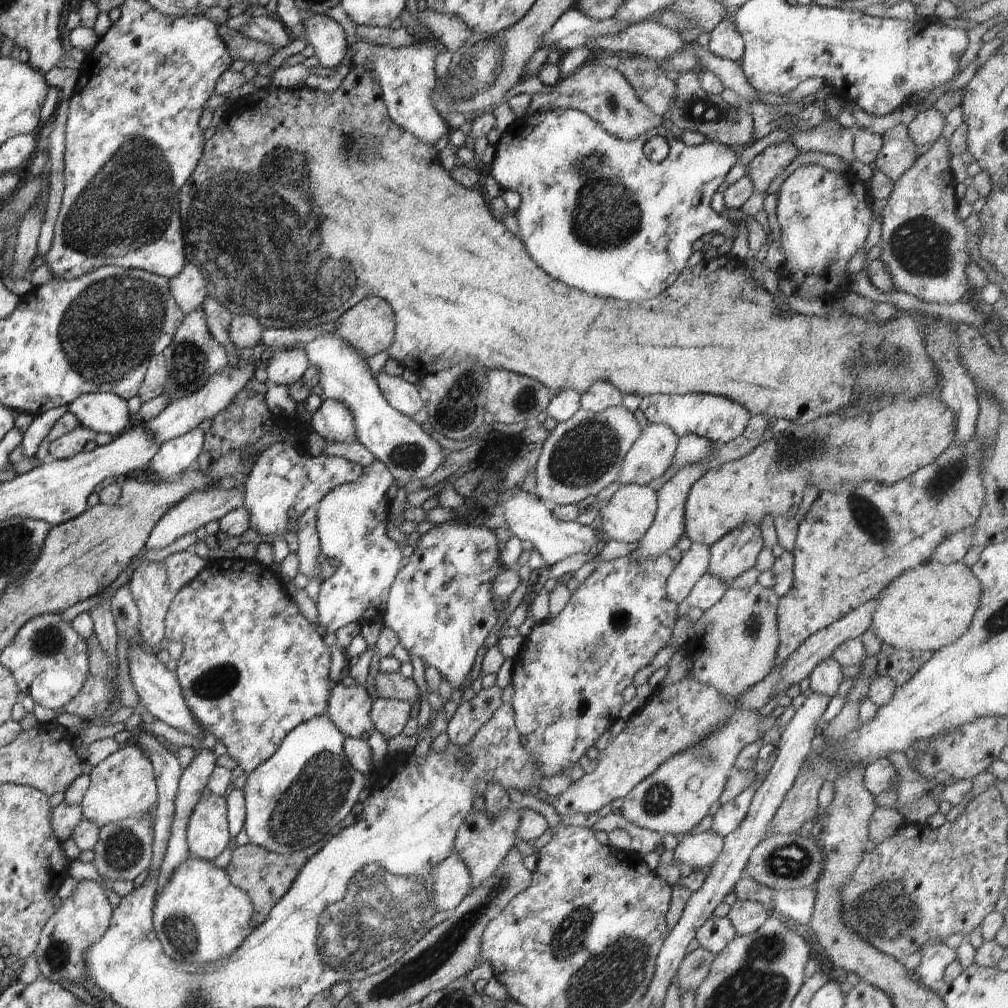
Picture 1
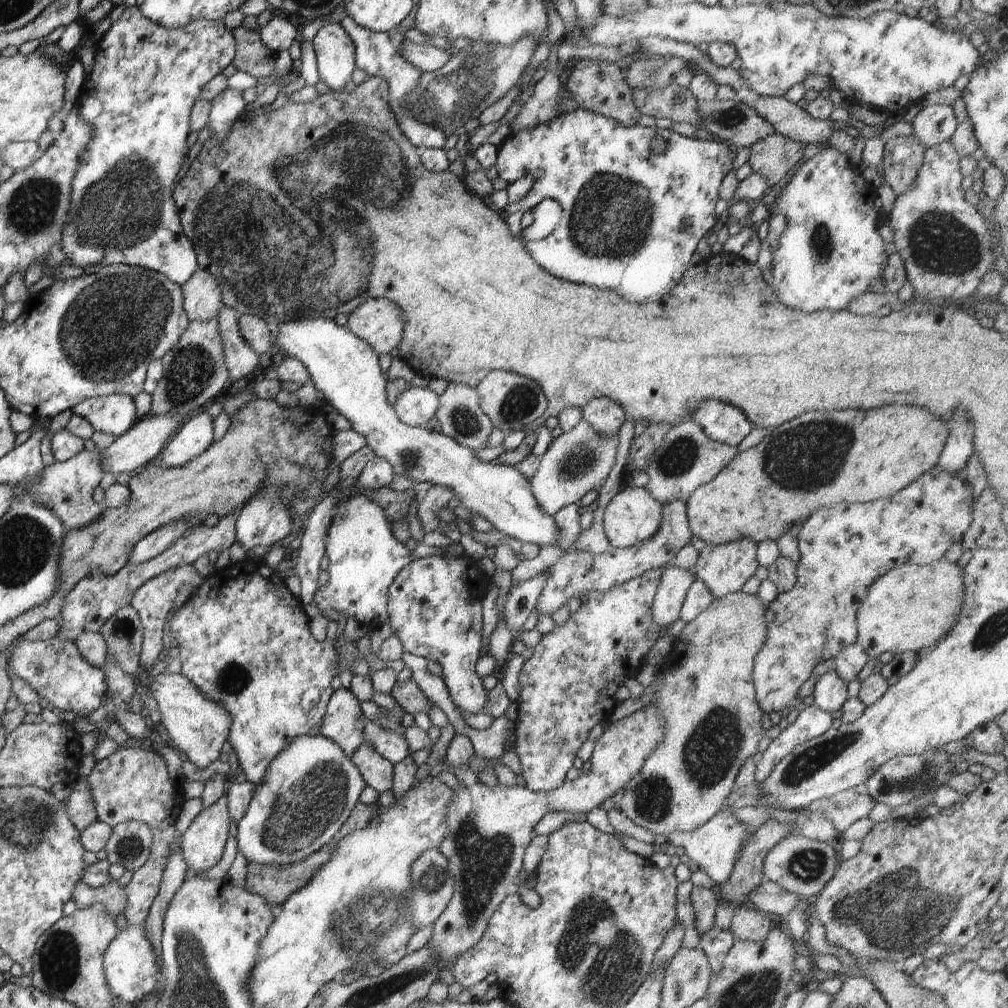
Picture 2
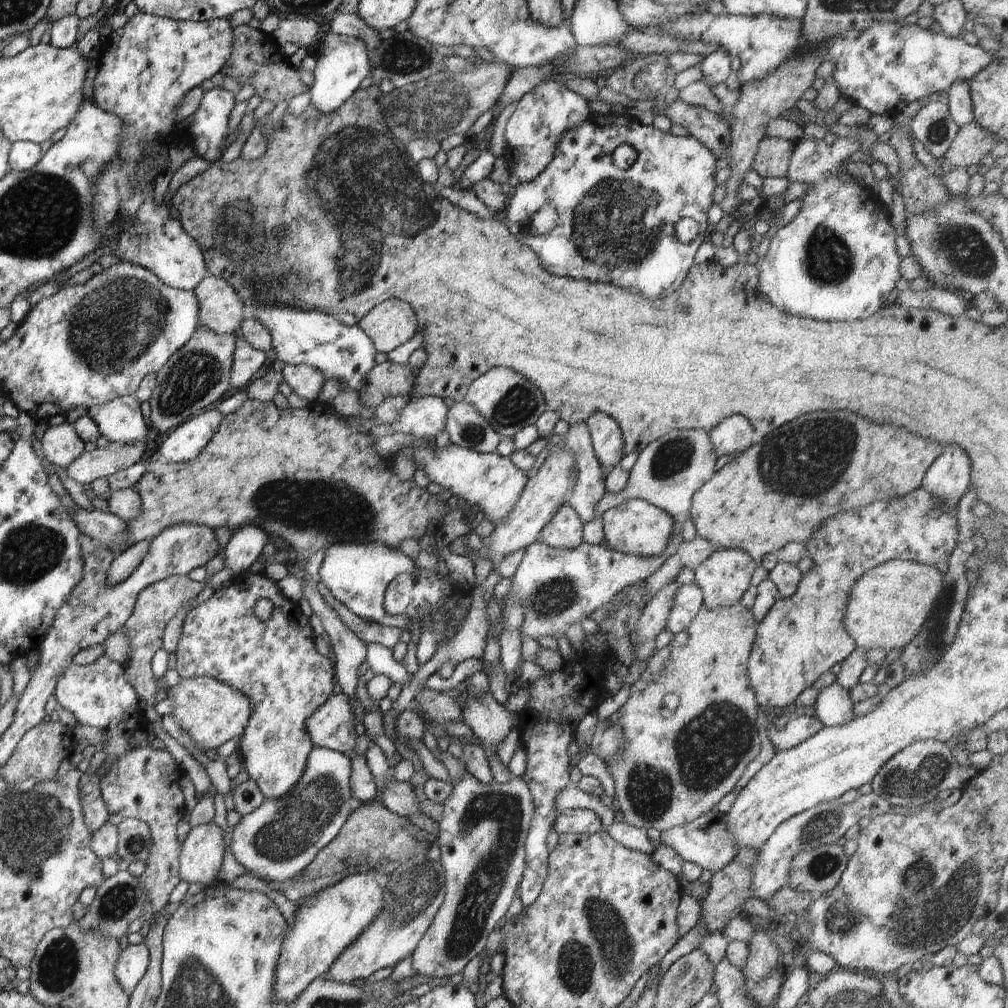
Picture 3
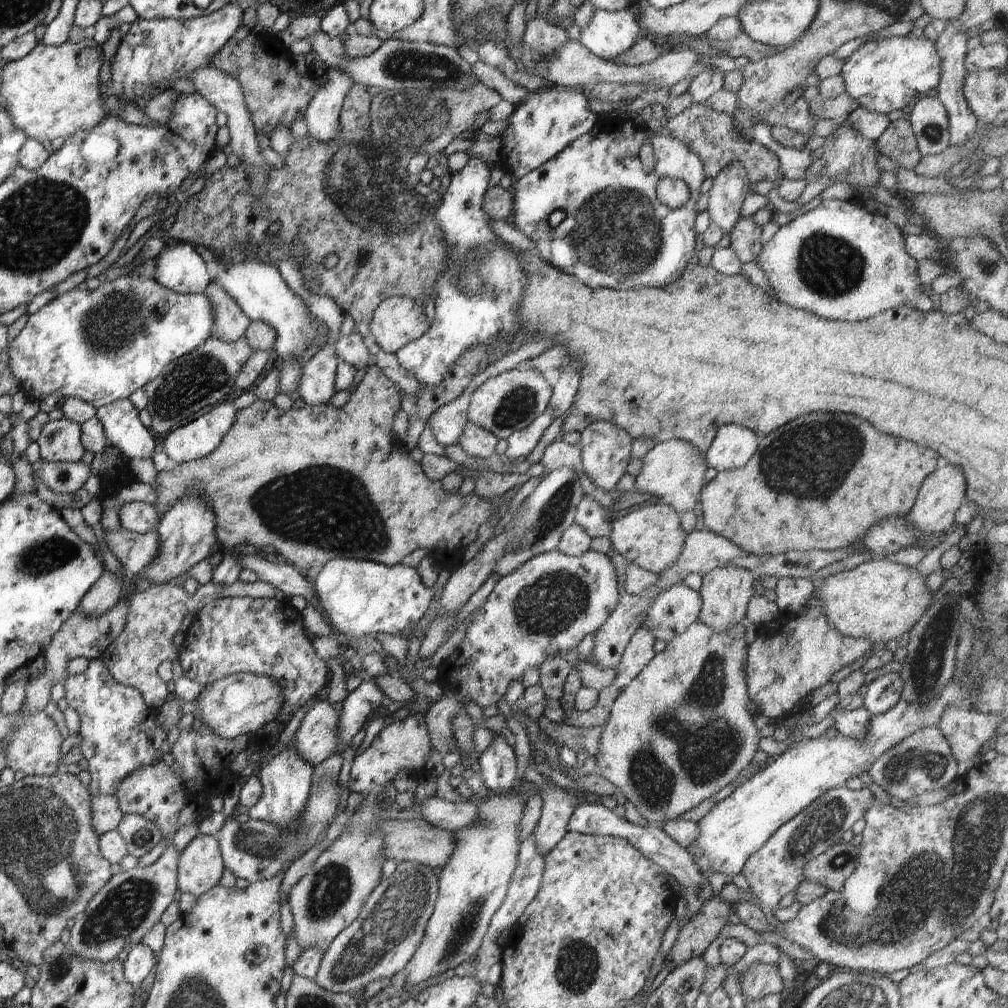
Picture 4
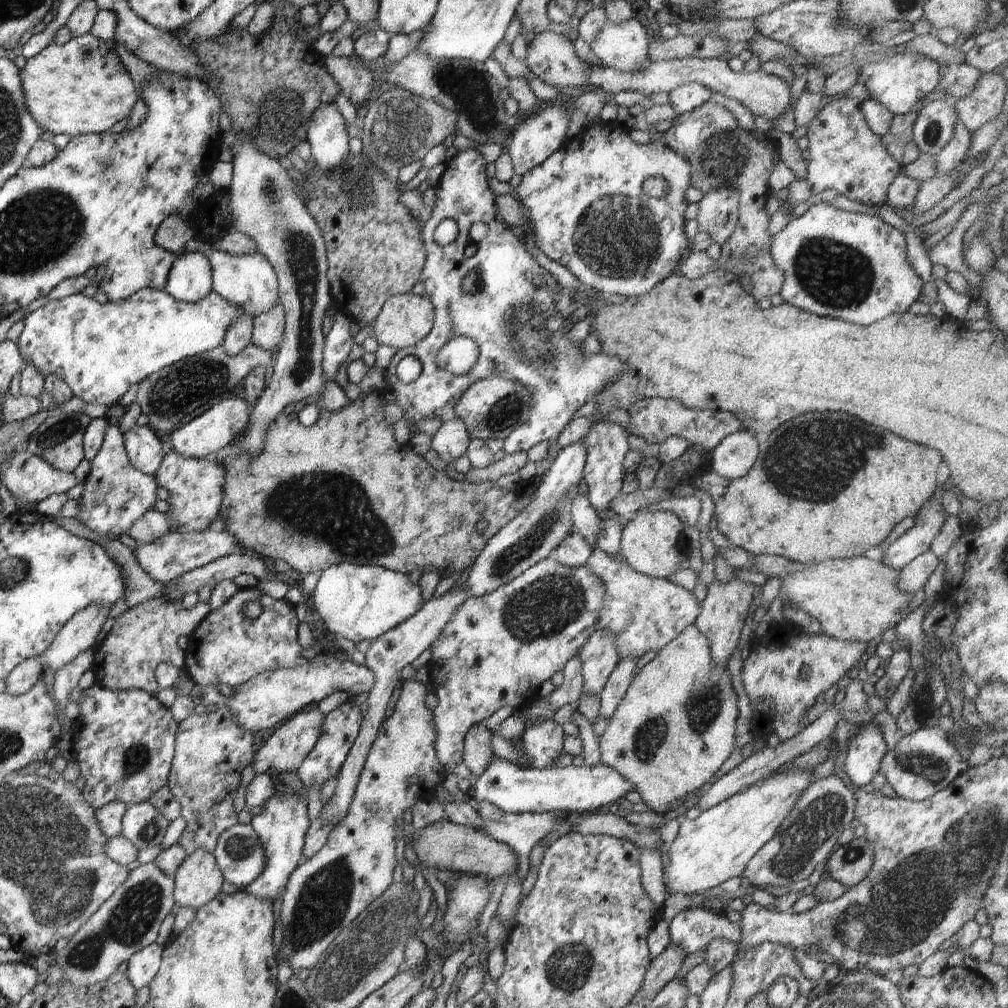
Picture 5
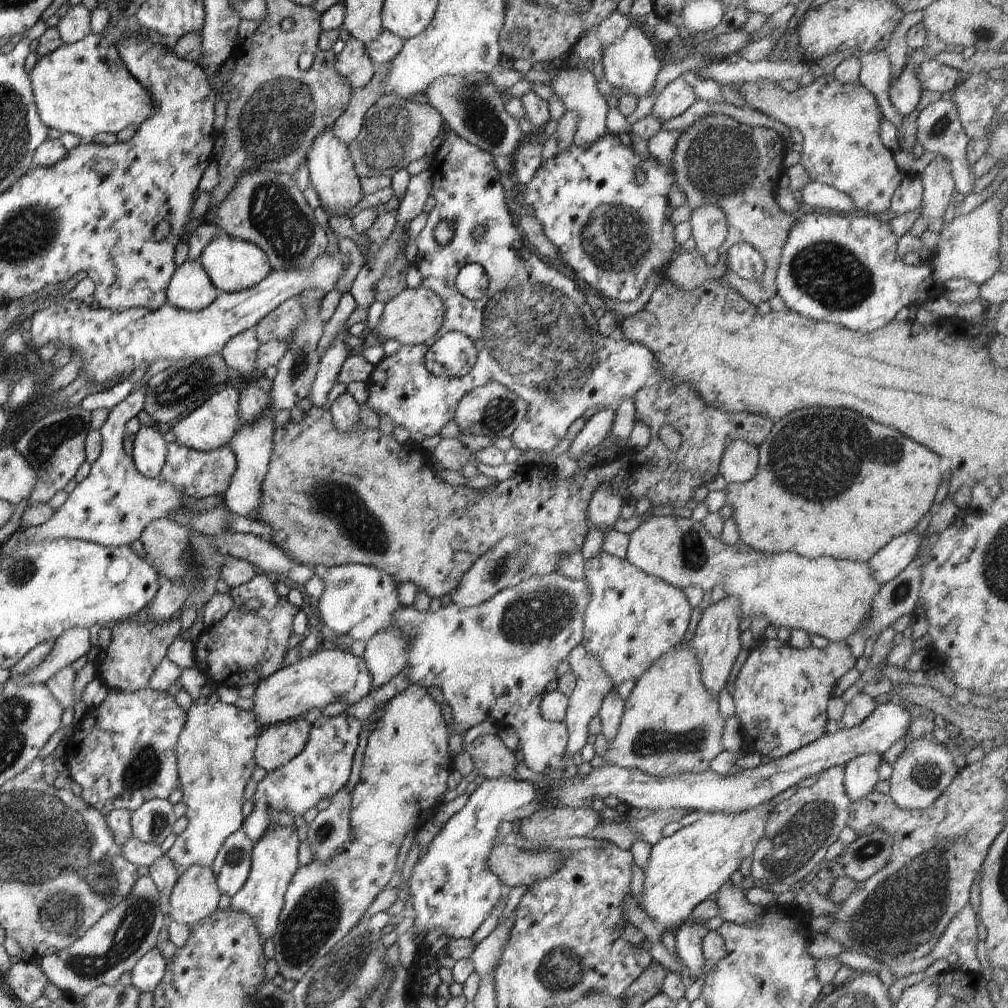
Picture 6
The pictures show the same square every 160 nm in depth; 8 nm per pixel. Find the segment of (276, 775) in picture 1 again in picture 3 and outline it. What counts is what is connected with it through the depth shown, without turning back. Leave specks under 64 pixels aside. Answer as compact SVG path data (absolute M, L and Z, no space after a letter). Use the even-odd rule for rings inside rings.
M313 746L299 782L280 798L265 798L255 811L243 816L233 828L230 847L234 858L249 871L248 874L275 882L277 889L285 881L294 881L296 876L315 859L320 850L336 838L351 815L350 802L354 798L350 786L351 770L351 760L345 754L326 747Z

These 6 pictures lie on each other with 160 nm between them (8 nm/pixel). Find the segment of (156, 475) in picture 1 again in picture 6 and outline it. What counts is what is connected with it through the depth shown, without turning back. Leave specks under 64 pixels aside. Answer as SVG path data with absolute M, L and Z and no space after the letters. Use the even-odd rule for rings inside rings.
M225 384L221 392L210 396L200 408L192 410L180 419L171 429L176 442L181 446L199 451L209 452L226 446L237 434L240 426L238 418L239 391L231 384Z

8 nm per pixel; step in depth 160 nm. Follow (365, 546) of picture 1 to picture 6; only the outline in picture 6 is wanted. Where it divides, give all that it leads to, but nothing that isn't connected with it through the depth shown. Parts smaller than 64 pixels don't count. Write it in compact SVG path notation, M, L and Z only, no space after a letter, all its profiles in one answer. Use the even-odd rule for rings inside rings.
M341 565L334 568L318 566L313 571L326 585L319 599L321 625L338 633L345 634L356 641L370 641L378 632L392 624L396 610L401 602L398 586L384 572L366 565Z

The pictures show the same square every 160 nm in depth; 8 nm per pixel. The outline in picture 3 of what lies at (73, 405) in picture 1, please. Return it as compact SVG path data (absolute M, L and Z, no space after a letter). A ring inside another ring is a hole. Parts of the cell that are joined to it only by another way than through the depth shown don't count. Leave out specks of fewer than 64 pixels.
M124 395L91 406L87 415L110 443L146 443L150 425L142 416L140 404L136 397Z

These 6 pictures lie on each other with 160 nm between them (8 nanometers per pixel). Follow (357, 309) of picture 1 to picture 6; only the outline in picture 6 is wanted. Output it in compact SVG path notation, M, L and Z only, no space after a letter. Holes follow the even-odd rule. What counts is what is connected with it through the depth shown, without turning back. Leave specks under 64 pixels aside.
M422 286L416 289L405 289L384 306L375 333L382 341L392 339L397 340L401 345L409 346L425 344L438 333L444 316L444 302L436 292Z

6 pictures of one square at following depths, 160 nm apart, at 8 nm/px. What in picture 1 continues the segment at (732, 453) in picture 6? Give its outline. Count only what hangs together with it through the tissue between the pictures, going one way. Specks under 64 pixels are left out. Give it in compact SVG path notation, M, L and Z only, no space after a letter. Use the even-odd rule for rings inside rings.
M686 393L683 395L653 394L641 398L640 410L649 423L664 423L681 439L695 434L707 438L714 445L725 445L738 438L747 426L751 414L737 402L710 393Z

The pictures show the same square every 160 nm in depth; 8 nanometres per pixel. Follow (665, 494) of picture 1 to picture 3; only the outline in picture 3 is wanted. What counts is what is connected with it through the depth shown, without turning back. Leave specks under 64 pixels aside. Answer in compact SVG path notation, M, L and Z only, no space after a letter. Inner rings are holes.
M673 518L673 520L671 541L664 548L662 554L653 557L623 553L601 544L591 545L584 542L572 550L553 549L542 542L529 544L524 558L513 575L514 580L512 580L511 588L507 594L515 594L520 599L524 609L525 619L521 626L521 638L528 636L528 638L538 640L540 636L555 636L555 634L564 636L570 624L581 622L586 616L599 619L601 612L608 606L608 602L610 602L612 597L615 597L623 588L629 587L634 583L644 583L684 542L681 535L684 518Z

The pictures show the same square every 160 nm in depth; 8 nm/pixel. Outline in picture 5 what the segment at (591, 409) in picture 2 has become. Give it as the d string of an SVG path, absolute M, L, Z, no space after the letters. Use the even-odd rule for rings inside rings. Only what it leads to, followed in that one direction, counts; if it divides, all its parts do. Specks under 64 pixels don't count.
M598 421L591 426L582 442L586 449L586 462L583 468L583 478L588 486L588 500L596 510L605 510L610 501L620 493L622 479L626 473L623 462L629 448L630 432L618 423Z

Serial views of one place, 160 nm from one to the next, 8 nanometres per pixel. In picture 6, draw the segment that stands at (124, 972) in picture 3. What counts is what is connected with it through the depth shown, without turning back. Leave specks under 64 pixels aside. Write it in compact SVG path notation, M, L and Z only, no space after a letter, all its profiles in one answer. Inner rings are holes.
M154 948L144 954L130 974L132 974L131 986L134 986L139 993L155 992L156 986L159 986L166 974L166 962L160 950Z

